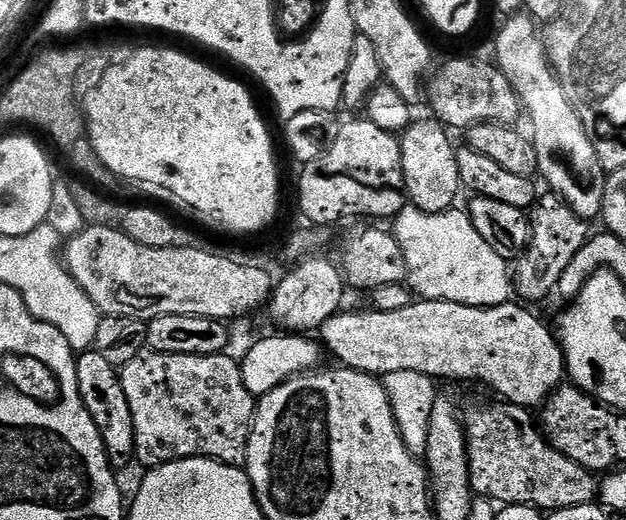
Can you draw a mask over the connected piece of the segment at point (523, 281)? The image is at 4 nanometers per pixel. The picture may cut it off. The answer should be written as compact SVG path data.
M555 194L546 195L548 196L539 195L529 209L530 241L512 264L512 288L517 299L522 302L542 300L549 292L553 293L560 282L560 274L568 270L568 262L576 258L588 239L587 221L581 220L561 197Z

